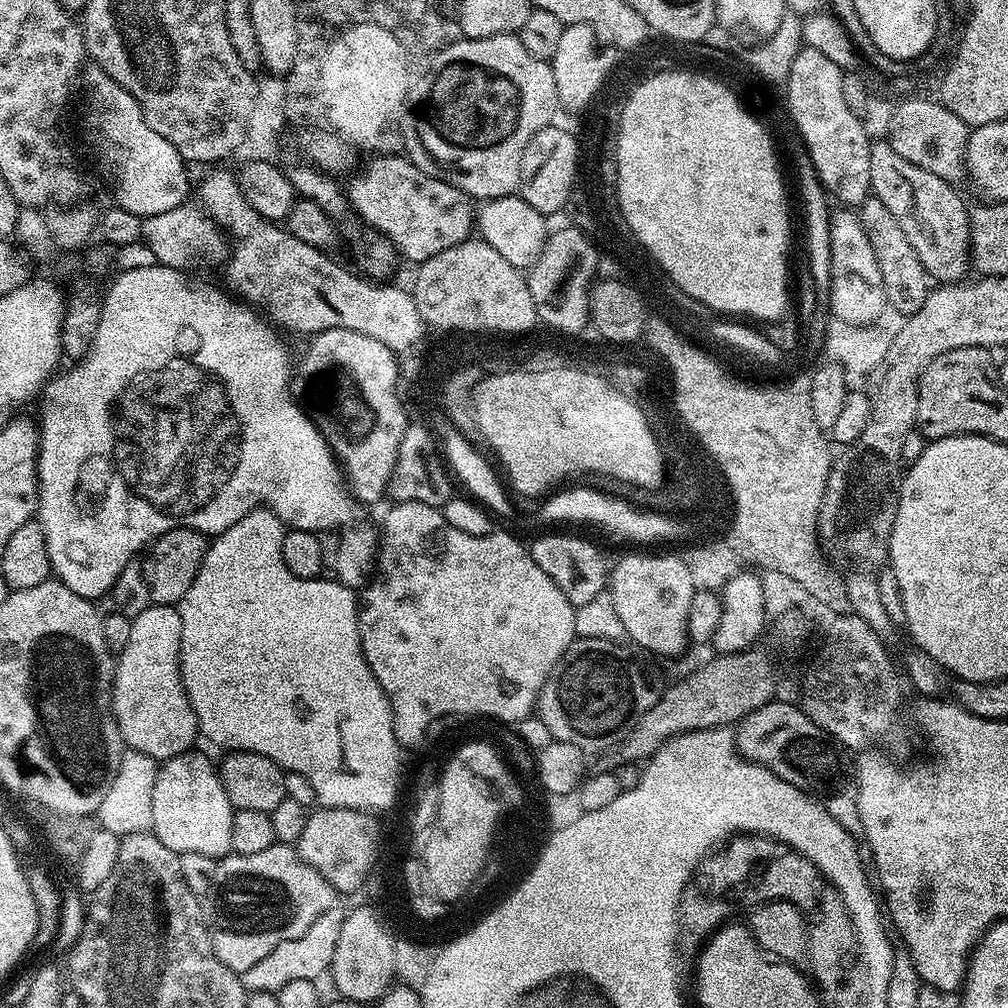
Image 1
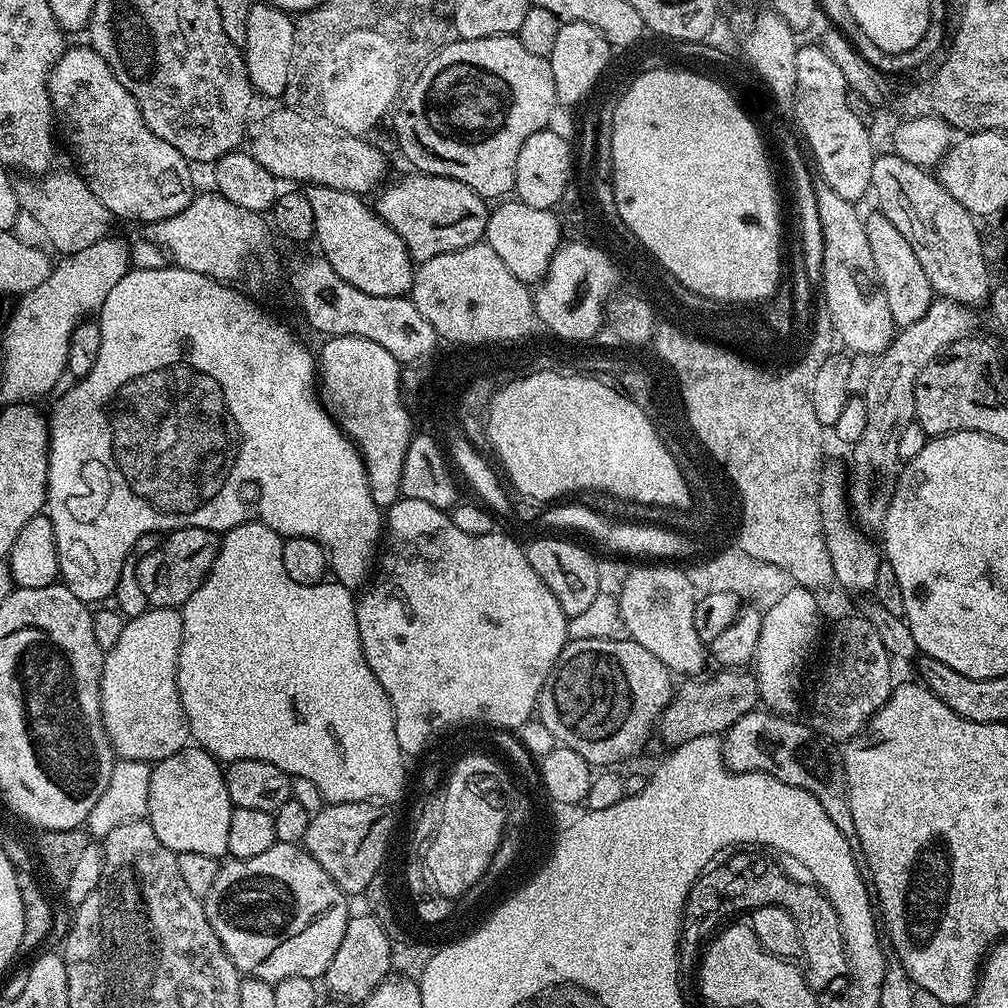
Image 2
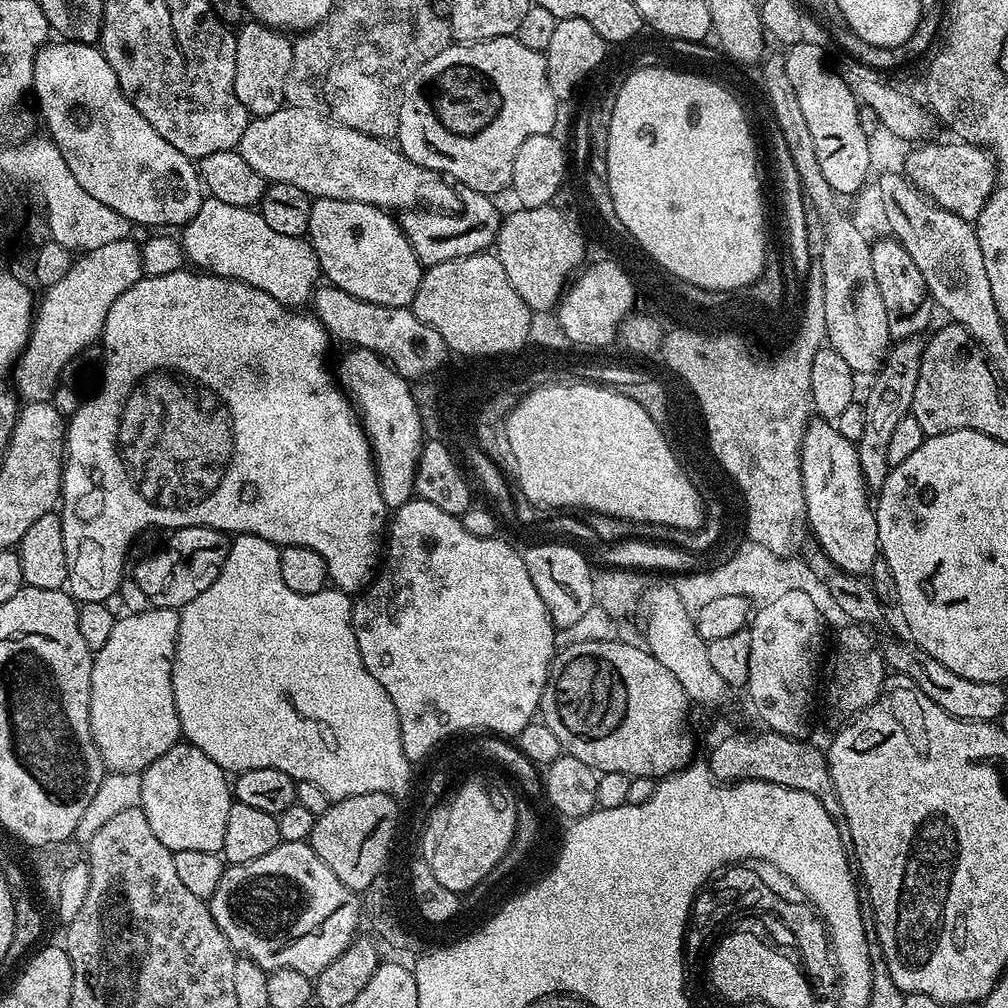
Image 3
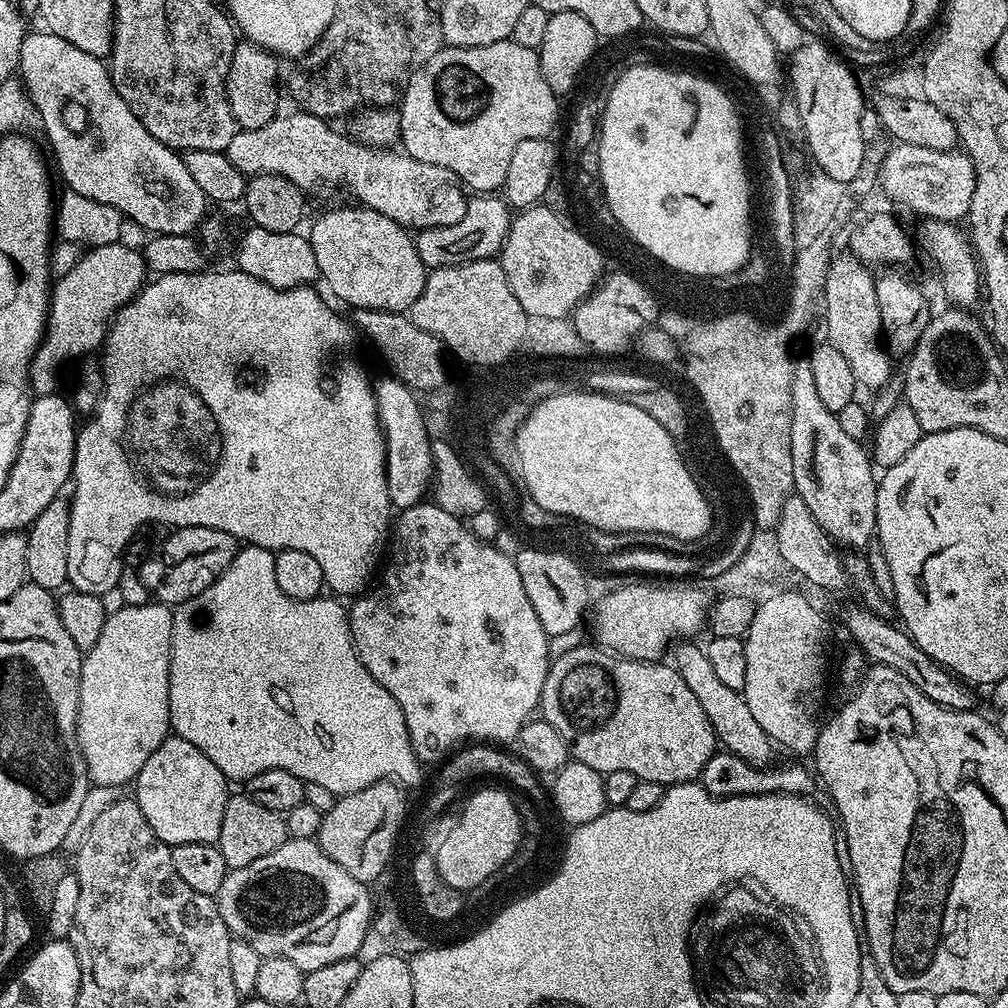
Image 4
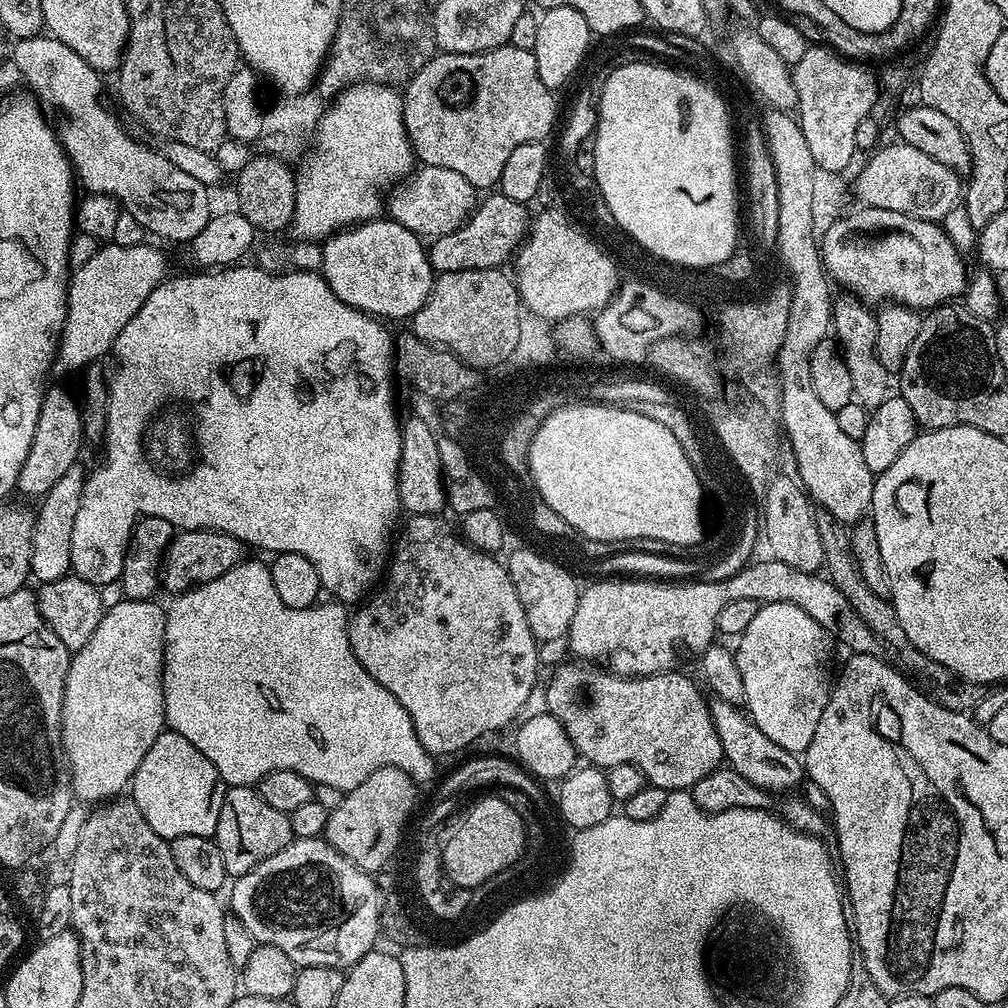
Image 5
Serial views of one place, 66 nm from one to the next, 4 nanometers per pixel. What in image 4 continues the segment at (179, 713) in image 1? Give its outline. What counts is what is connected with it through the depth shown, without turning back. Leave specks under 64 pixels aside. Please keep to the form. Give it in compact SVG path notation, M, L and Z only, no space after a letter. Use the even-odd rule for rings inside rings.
M149 602L142 606L130 606L125 604L122 610L109 615L102 626L102 634L98 642L89 652L83 653L82 670L80 671L80 705L78 706L78 722L76 723L76 737L80 743L80 749L84 755L84 761L88 764L88 778L93 785L101 784L119 789L120 784L131 785L136 776L146 766L146 758L162 746L162 742L170 734L172 723L170 722L170 694L168 693L168 679L170 678L170 646L172 645L172 614L173 609L169 605L159 602Z

